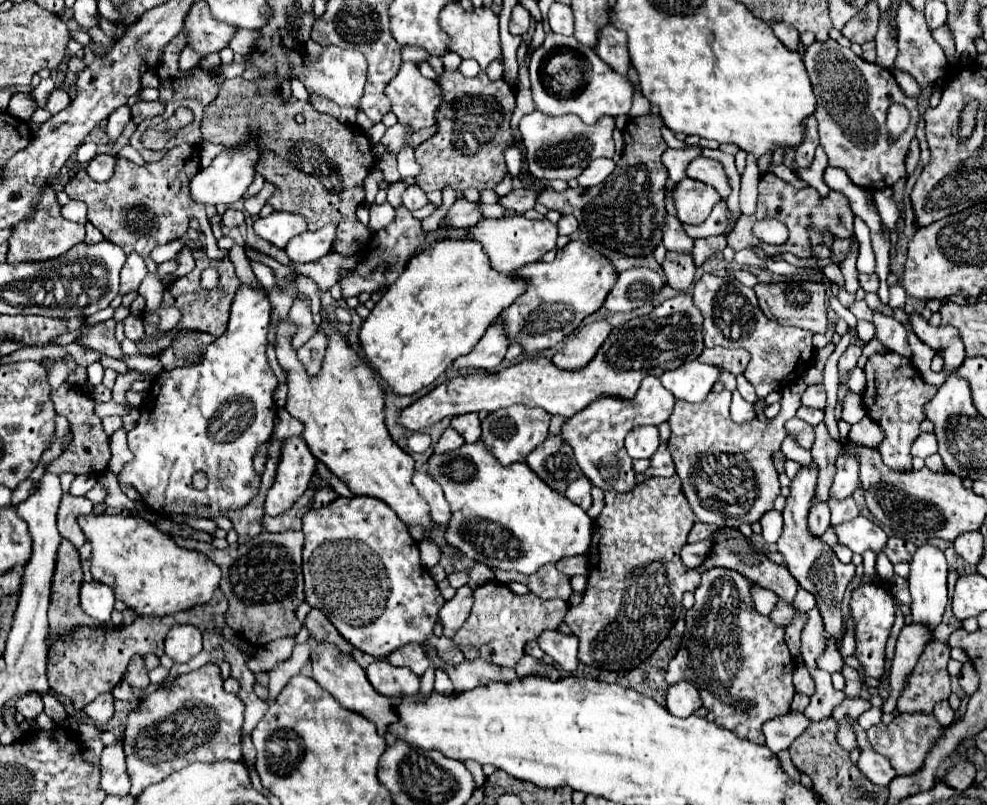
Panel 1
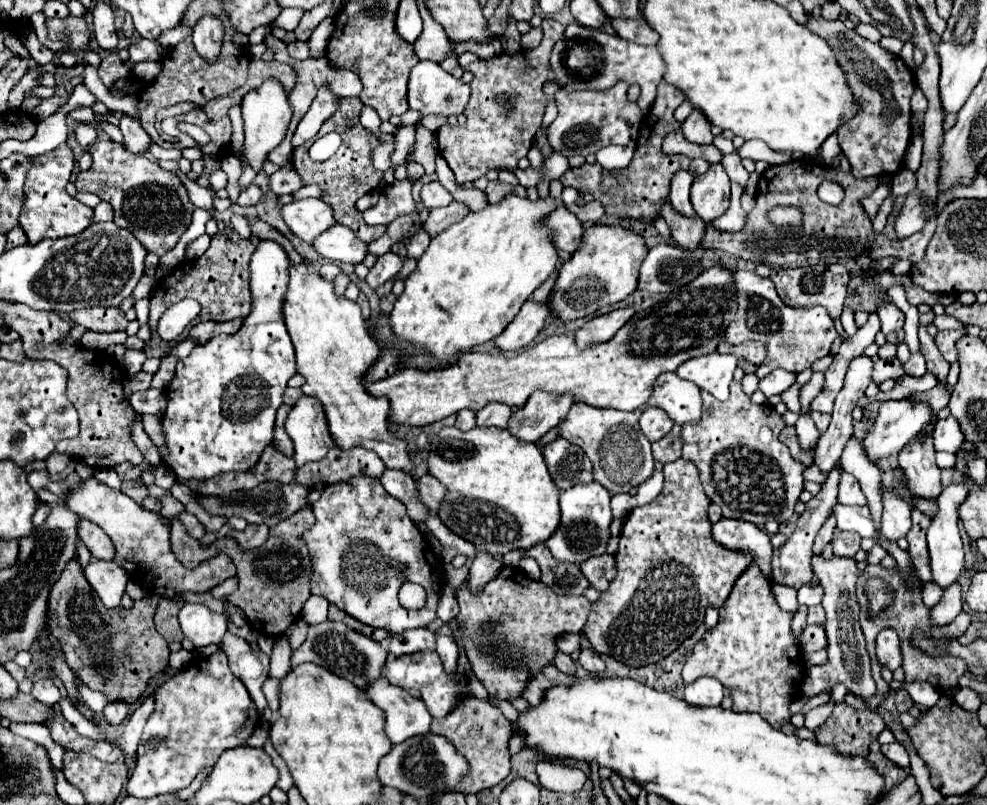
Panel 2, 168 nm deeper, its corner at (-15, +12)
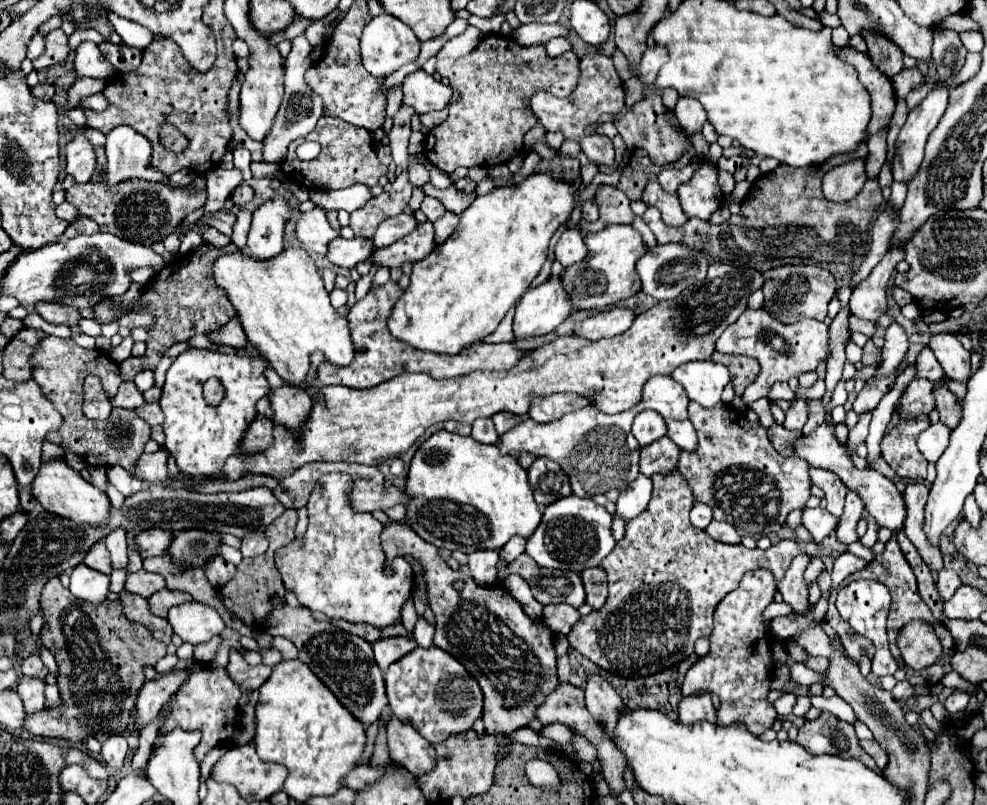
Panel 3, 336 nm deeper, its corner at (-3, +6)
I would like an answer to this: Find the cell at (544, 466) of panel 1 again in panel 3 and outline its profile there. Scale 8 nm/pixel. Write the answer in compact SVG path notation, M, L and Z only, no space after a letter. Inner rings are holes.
M546 457L534 459L532 467L528 469L528 481L540 511L544 511L550 503L556 503L556 499L572 495L568 475L556 461Z

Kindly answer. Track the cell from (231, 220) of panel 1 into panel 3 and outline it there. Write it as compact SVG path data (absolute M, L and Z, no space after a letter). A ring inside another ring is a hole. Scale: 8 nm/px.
M242 183L240 187L236 187L236 189L230 193L230 199L232 199L234 205L238 205L238 207L246 205L248 201L252 201L252 197L254 197L254 191L252 191L252 187L250 187L248 183Z

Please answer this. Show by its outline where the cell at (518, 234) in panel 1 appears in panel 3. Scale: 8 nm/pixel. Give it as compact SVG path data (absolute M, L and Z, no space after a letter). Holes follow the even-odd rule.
M566 229L556 243L556 259L562 263L562 267L580 263L586 257L586 251L588 249L578 229Z

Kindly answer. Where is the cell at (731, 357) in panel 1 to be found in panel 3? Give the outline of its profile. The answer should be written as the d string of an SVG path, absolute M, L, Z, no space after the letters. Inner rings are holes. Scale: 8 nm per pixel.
M714 351L712 361L724 363L730 369L732 385L734 385L738 397L742 397L742 393L748 387L748 383L752 383L752 379L756 379L756 375L760 373L760 365L752 357L744 357L744 355L722 355L722 353Z

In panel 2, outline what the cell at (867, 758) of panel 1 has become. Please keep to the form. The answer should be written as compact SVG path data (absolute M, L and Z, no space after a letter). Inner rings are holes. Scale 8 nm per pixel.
M890 743L890 745L882 745L882 753L894 763L894 765L898 765L898 767L902 767L902 769L908 769L910 767L910 757L908 757L908 753L906 753L906 749L900 745L900 743Z

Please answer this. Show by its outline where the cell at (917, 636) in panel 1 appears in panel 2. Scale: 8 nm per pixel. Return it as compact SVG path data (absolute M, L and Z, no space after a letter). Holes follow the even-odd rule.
M954 583L948 589L944 589L940 603L930 609L930 623L936 627L950 625L960 611L962 611L962 591L960 585Z

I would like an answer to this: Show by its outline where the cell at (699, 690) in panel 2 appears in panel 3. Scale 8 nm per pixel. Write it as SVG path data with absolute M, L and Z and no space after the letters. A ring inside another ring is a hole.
M692 695L692 697L684 697L680 701L680 721L694 725L698 721L710 721L716 723L716 709L710 701L710 695Z

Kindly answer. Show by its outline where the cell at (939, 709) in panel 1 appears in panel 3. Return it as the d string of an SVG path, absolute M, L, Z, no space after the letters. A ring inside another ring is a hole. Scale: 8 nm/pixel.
M956 689L956 691L952 691L952 695L946 699L946 709L948 709L948 713L964 711L966 705L968 705L968 701L970 701L970 691Z

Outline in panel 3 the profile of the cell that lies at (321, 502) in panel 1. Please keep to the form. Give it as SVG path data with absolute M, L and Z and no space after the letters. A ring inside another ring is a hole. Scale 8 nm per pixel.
M306 507L297 510L298 522L295 529L295 538L301 541L308 526L308 511Z

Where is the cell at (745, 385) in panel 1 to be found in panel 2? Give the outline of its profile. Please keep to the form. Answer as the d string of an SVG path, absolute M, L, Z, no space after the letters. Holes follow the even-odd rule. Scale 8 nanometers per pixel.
M776 369L776 371L772 371L772 373L768 373L766 377L760 379L758 389L760 389L766 397L772 397L772 395L784 393L788 387L792 387L794 379L796 379L794 373L788 373L788 371Z

